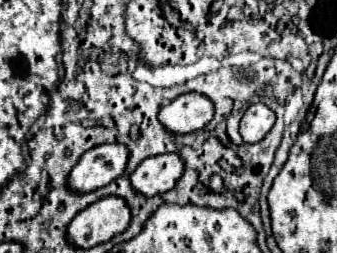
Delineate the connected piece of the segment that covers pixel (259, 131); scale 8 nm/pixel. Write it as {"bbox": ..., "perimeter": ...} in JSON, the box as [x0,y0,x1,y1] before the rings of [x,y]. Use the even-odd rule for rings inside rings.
{"bbox":[239,103,275,143],"perimeter":[[[257,103],[245,111],[241,125],[239,125],[239,133],[245,143],[257,143],[271,131],[273,123],[275,123],[273,111],[265,105]]]}

